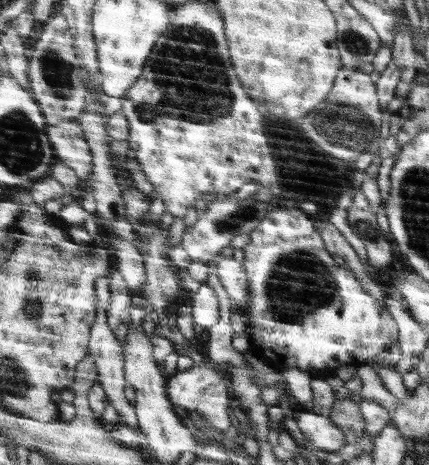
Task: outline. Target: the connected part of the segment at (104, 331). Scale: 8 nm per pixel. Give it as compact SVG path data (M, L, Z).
M101 307L98 308L98 318L95 320L93 327L91 328L89 356L97 368L97 383L99 383L101 389L105 391L105 395L109 402L113 404L113 408L115 408L115 412L117 412L120 421L123 421L121 424L135 427L137 429L138 418L135 406L132 406L127 401L123 391L123 388L126 386L125 359L122 356L117 338L115 338L115 335L110 330L109 320L106 318L106 312Z

